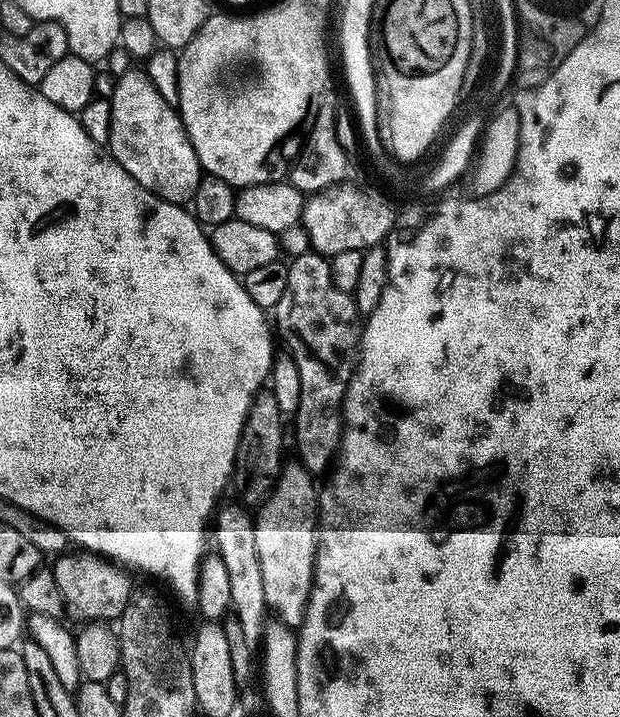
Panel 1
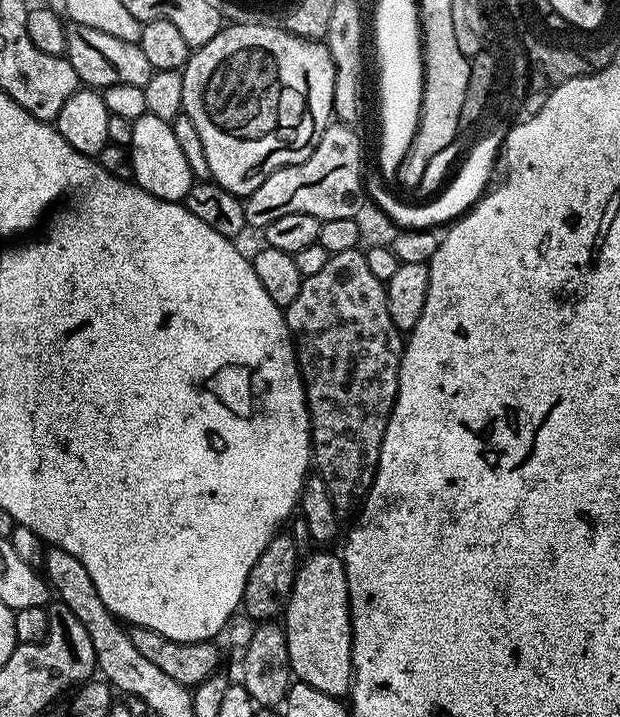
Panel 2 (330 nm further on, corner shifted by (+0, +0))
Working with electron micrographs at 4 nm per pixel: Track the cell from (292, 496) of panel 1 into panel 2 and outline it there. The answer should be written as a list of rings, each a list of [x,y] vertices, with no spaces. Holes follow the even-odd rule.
[[[316,550],[313,556],[299,561],[296,577],[292,583],[292,593],[288,605],[282,613],[282,627],[285,634],[286,649],[289,651],[291,675],[297,681],[309,684],[326,695],[344,698],[352,686],[352,610],[348,579],[344,561],[339,555],[326,550]]]

